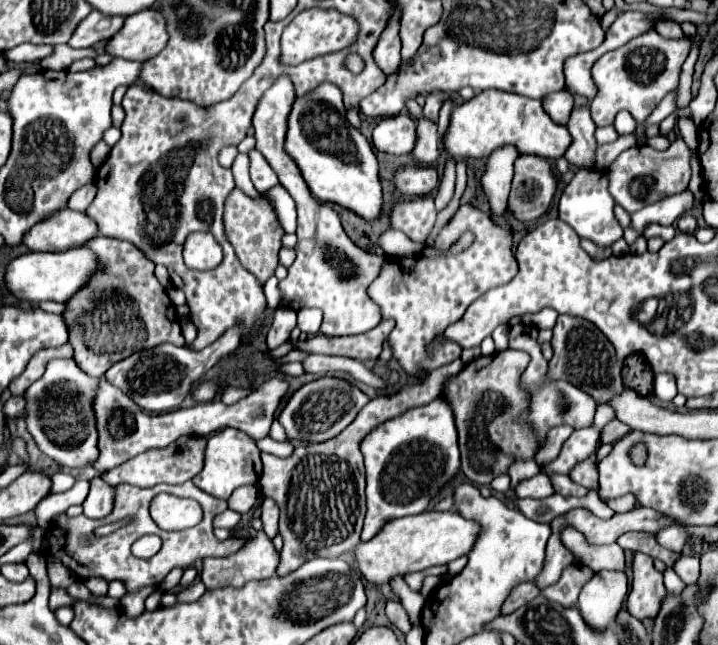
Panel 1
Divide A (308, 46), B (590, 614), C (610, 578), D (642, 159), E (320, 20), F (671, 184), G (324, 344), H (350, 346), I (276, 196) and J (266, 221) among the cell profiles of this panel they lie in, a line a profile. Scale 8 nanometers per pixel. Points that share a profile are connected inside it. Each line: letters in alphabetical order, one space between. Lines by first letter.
A E
B C
D F
G H
I
J

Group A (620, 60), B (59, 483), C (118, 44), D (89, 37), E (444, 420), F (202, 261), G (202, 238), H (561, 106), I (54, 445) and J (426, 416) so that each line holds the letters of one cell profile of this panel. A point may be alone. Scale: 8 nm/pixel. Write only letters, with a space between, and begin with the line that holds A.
A
B
C
D
E J
F G
H
I

